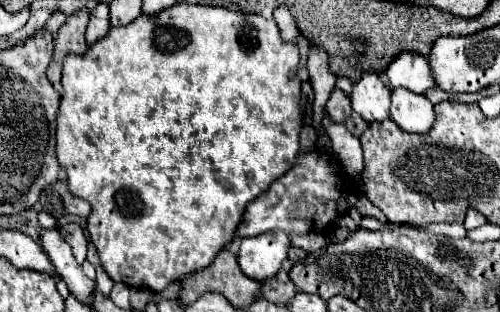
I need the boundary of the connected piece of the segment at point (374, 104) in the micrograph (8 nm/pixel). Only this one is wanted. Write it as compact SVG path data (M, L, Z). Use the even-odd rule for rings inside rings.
M363 74L353 86L351 106L369 124L383 122L389 118L389 94L389 88L379 80L377 74Z

